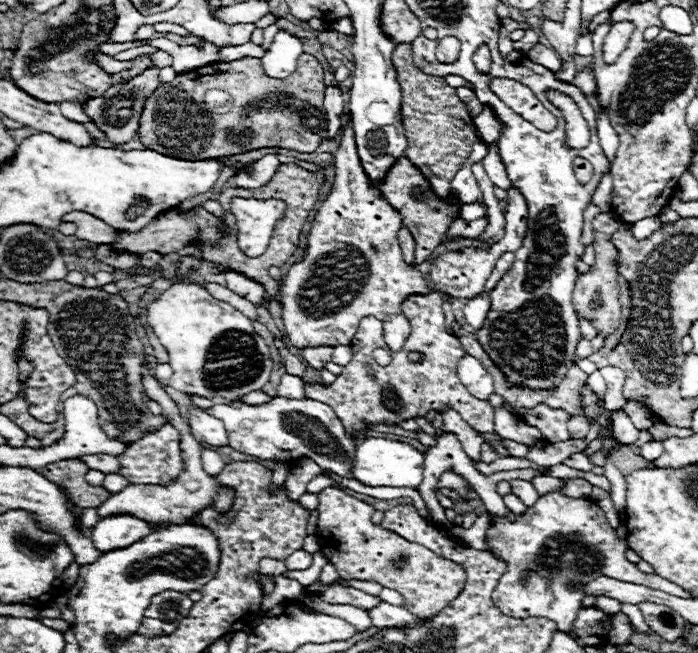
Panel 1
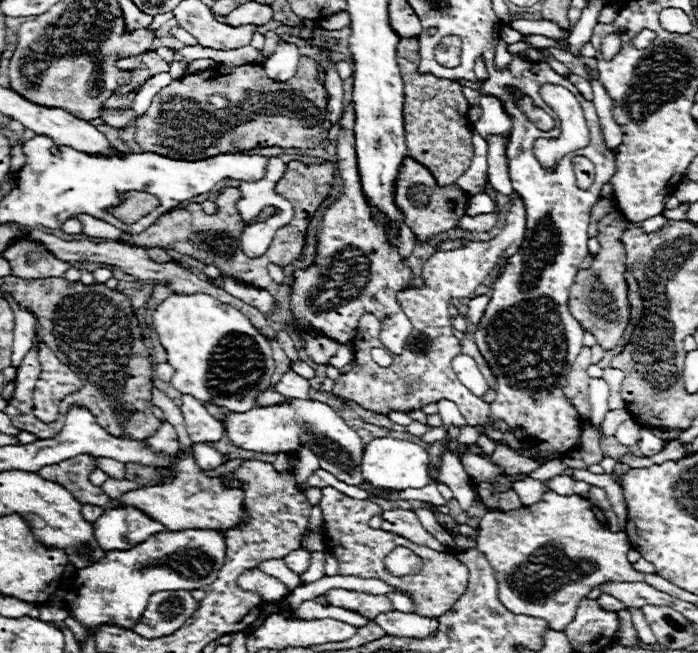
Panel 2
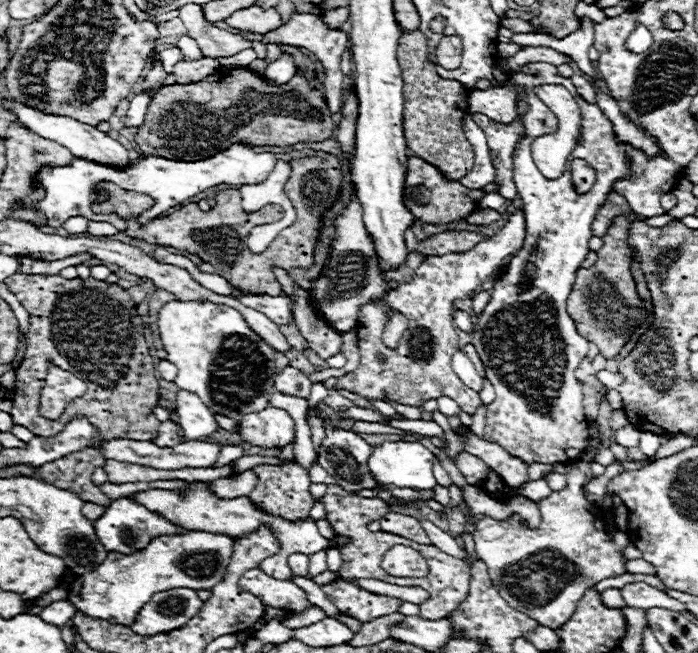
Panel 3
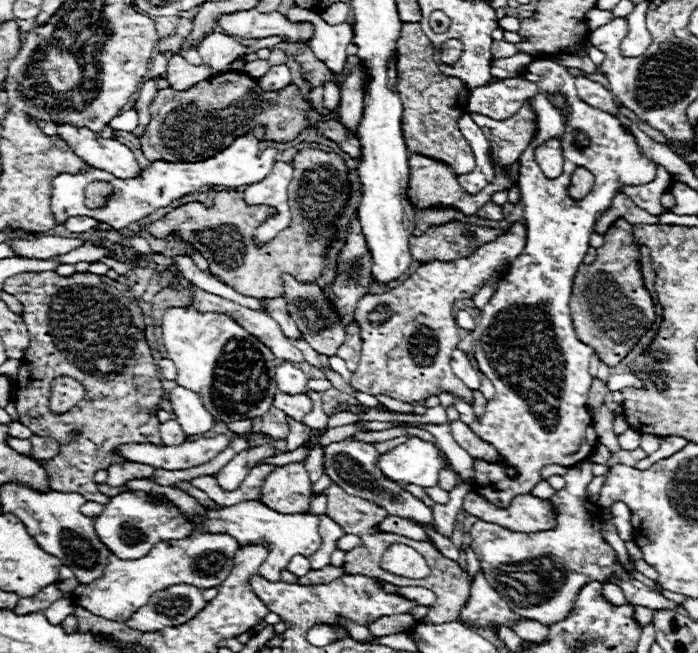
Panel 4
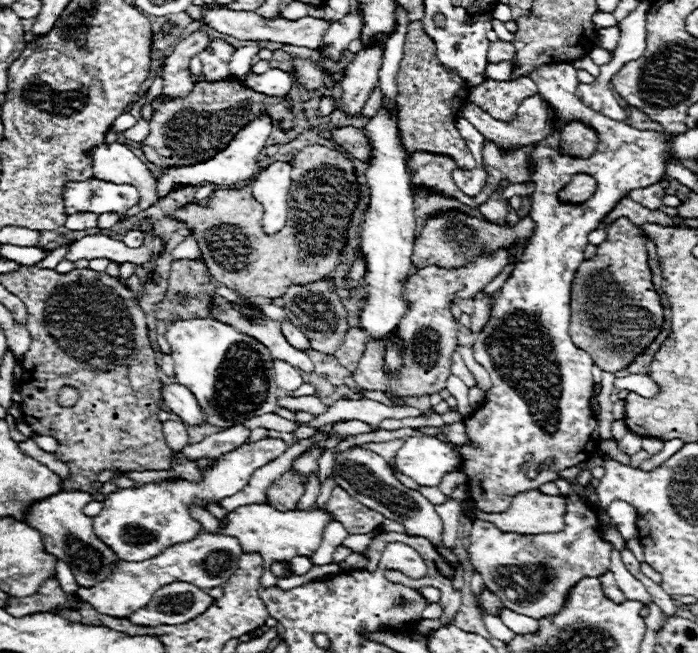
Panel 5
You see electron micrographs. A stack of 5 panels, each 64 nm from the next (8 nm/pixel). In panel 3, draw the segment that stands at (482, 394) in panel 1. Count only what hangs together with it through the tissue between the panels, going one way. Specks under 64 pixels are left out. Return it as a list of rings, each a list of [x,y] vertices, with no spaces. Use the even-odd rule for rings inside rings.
[[[456,352],[456,354],[452,356],[452,370],[456,372],[456,376],[458,376],[468,388],[472,388],[472,390],[476,390],[476,392],[482,390],[482,382],[484,382],[482,376],[476,372],[472,360],[470,360],[468,356],[464,356],[462,352]]]

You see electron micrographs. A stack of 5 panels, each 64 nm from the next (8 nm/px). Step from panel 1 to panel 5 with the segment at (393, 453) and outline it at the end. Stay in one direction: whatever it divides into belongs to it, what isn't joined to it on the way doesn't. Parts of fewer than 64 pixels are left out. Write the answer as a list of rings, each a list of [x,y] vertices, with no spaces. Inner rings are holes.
[[[434,436],[406,438],[390,468],[392,472],[412,478],[420,486],[438,486],[446,472],[458,468],[458,456],[448,444]]]

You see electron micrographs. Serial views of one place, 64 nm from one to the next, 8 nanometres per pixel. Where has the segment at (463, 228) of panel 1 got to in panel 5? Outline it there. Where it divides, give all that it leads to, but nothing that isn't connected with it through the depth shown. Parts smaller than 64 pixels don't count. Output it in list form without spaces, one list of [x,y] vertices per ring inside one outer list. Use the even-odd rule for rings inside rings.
[[[502,184],[502,186],[480,206],[480,214],[482,214],[486,220],[490,220],[490,222],[494,222],[494,224],[500,224],[500,226],[506,226],[506,216],[508,216],[508,210],[506,210],[508,200],[504,200],[504,198],[500,196],[504,188],[506,188],[506,184]]]

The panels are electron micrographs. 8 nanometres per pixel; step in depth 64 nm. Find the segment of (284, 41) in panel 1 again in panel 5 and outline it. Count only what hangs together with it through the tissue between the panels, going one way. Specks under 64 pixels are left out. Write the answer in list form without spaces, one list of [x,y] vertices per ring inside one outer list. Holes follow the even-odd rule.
[[[270,68],[268,72],[258,74],[258,76],[256,74],[246,74],[246,76],[242,76],[242,80],[252,90],[262,92],[262,94],[270,94],[270,96],[284,96],[292,88],[290,74],[286,74],[280,68]]]

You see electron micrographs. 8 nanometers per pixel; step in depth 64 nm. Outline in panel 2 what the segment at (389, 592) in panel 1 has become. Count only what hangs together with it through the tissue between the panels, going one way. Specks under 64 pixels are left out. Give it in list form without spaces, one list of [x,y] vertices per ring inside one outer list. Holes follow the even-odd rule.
[[[391,592],[386,594],[391,600],[394,608],[401,612],[414,612],[412,601],[405,595],[398,592]]]

